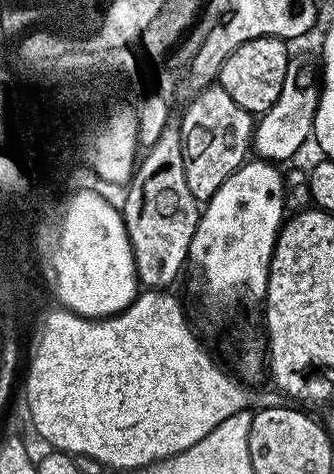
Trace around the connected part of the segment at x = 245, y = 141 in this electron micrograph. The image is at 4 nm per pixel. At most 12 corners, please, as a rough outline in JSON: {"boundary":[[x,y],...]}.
{"boundary":[[218,83],[177,125],[189,191],[205,203],[244,164],[253,117]]}

